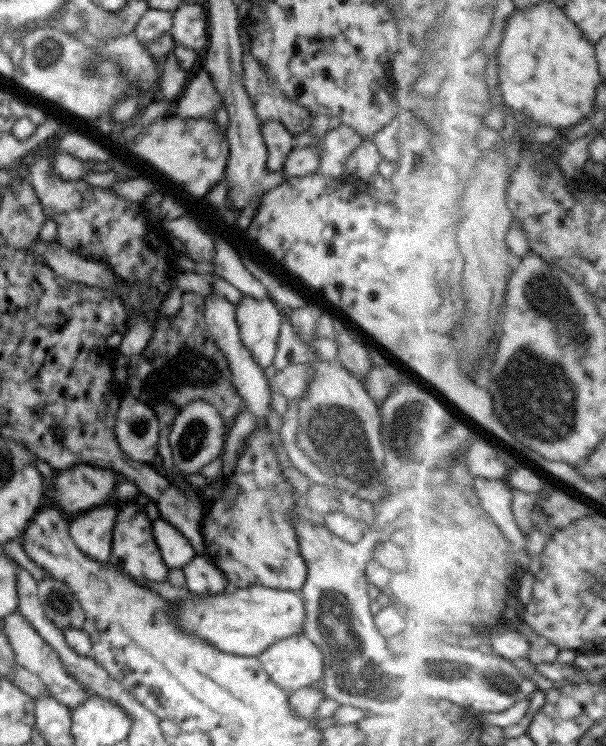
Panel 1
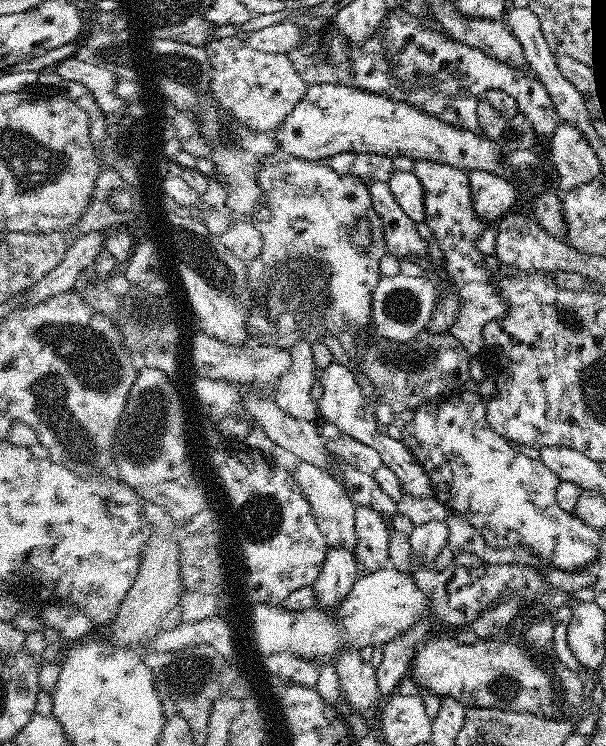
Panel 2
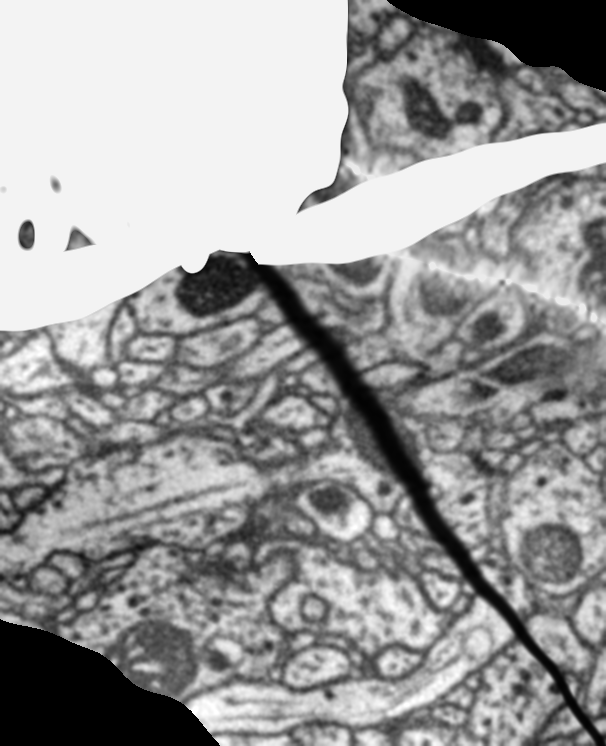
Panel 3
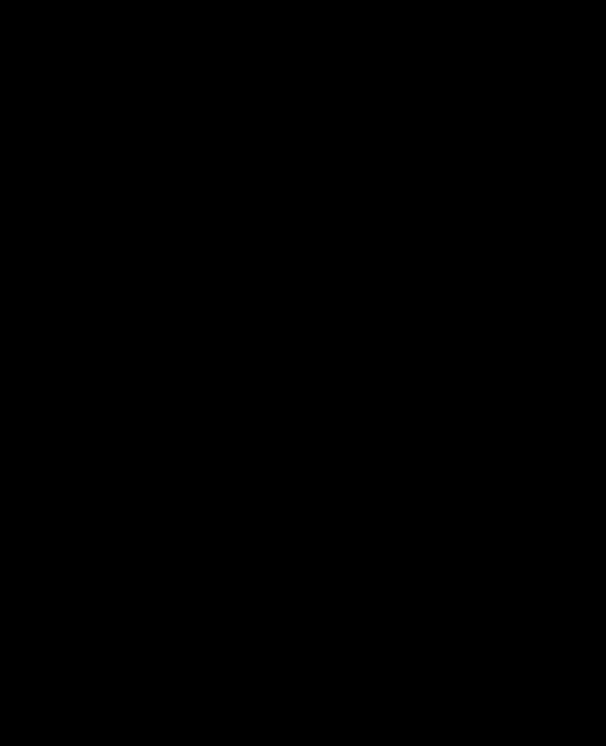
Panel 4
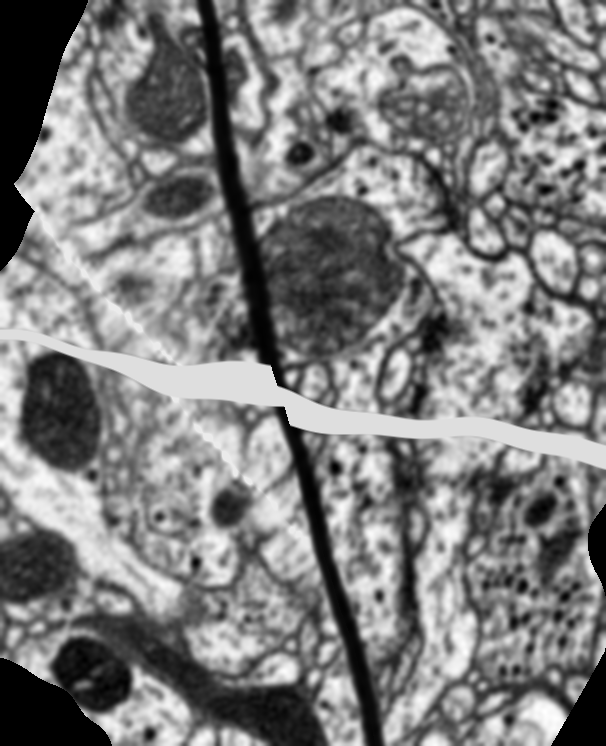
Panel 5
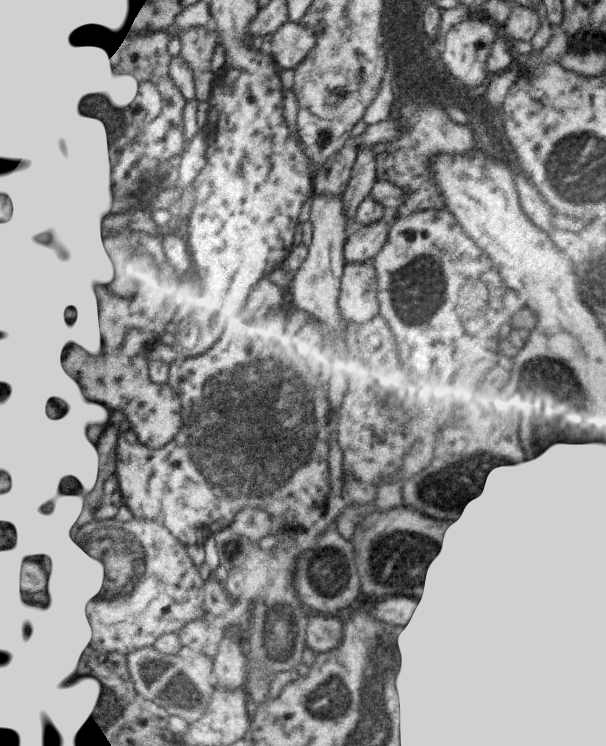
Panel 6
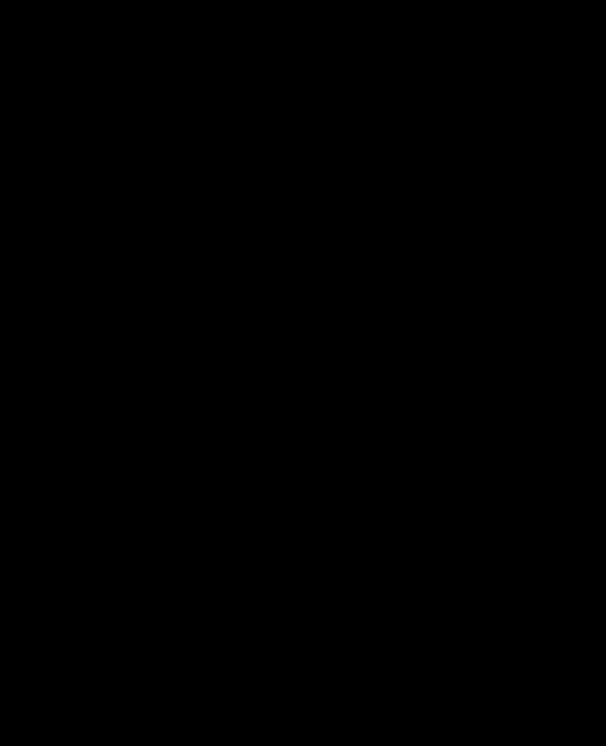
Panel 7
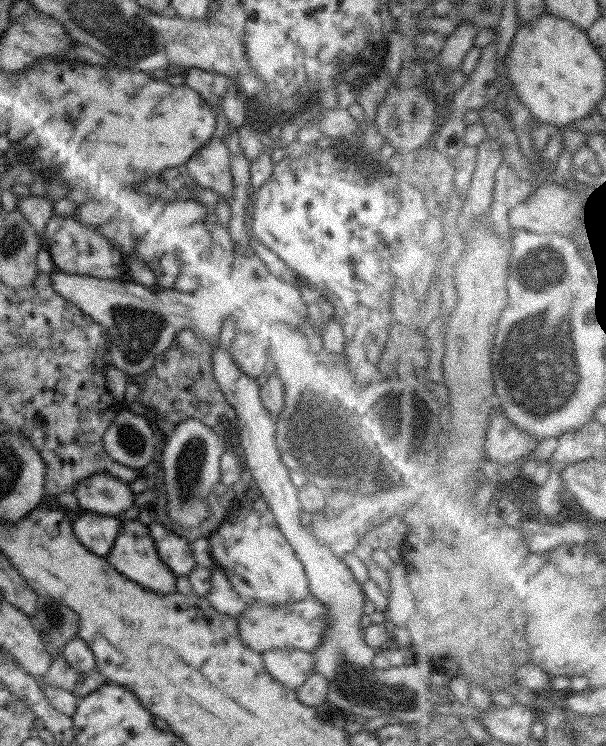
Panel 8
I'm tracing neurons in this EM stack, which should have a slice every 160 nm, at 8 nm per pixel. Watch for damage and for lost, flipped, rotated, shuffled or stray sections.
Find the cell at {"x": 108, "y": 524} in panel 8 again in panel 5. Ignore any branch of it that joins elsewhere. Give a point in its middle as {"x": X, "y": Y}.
{"x": 553, "y": 253}

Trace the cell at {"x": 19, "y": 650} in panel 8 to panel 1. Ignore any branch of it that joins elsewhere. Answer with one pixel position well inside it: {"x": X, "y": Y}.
{"x": 30, "y": 650}

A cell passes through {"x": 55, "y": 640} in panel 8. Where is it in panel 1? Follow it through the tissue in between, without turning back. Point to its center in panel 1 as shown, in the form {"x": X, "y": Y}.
{"x": 57, "y": 603}

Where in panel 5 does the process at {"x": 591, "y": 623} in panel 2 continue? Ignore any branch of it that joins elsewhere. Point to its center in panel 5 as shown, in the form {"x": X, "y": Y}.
{"x": 503, "y": 328}

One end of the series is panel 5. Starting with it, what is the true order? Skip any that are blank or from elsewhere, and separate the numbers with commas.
5, 6, 3, 2, 1, 8

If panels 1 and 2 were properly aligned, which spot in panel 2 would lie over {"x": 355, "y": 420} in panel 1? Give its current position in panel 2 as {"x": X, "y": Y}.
{"x": 236, "y": 326}

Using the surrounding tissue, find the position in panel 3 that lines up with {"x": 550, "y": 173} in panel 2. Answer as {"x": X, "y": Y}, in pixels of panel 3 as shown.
{"x": 376, "y": 727}

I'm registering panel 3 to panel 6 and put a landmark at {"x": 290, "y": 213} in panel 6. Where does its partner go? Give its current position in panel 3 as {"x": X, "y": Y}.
{"x": 180, "y": 433}

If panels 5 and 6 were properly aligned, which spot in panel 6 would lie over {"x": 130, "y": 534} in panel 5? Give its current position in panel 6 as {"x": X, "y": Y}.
{"x": 514, "y": 291}

